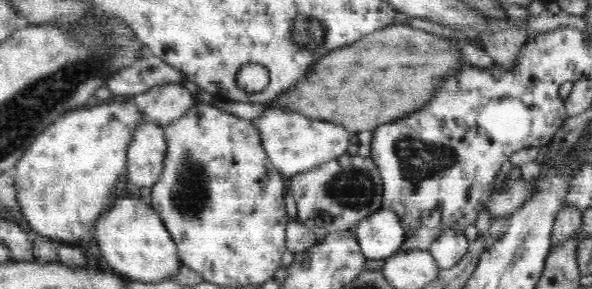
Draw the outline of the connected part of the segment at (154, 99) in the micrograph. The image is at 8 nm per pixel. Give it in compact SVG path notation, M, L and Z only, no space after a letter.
M168 83L154 87L142 95L133 97L138 107L146 113L148 120L168 128L168 125L181 119L195 104L193 87Z

